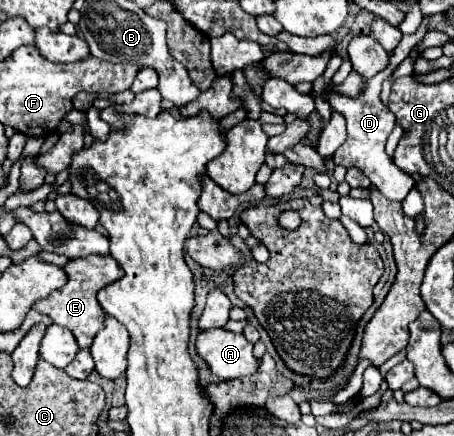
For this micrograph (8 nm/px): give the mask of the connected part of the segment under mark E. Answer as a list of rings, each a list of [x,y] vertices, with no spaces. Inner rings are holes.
[[[92,254],[92,256],[84,256],[84,258],[74,258],[74,260],[68,260],[64,266],[64,272],[68,276],[68,282],[66,286],[62,286],[60,290],[54,290],[48,298],[36,302],[32,308],[38,310],[40,314],[46,314],[52,318],[54,324],[58,326],[64,326],[68,328],[78,346],[80,348],[88,348],[96,336],[98,330],[102,330],[102,318],[104,318],[104,312],[96,300],[96,294],[100,288],[116,282],[120,276],[124,276],[120,264],[112,258],[112,256],[100,256],[100,254]]]

